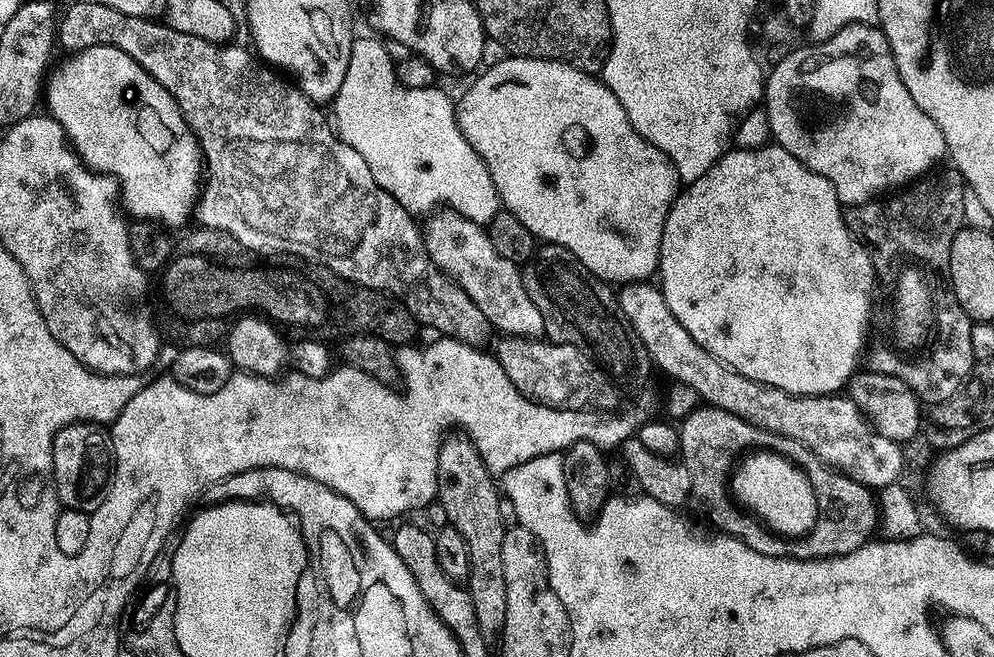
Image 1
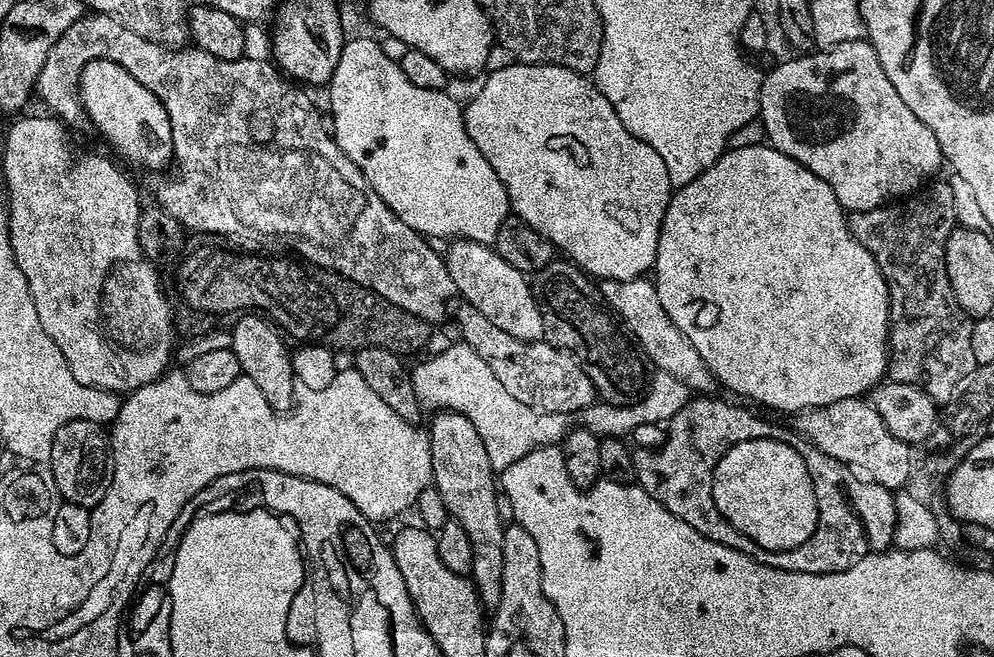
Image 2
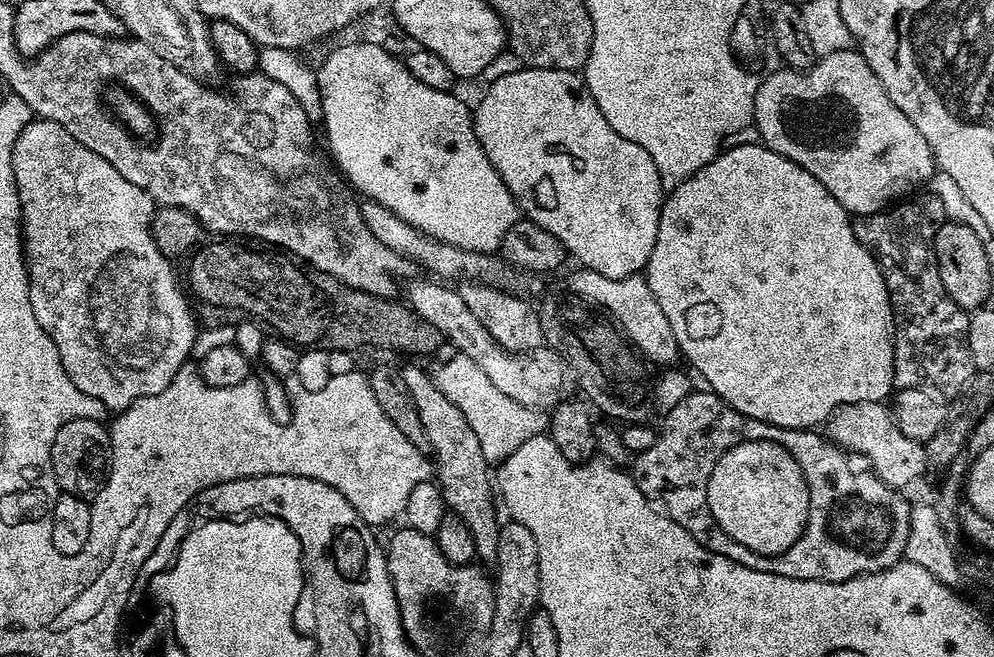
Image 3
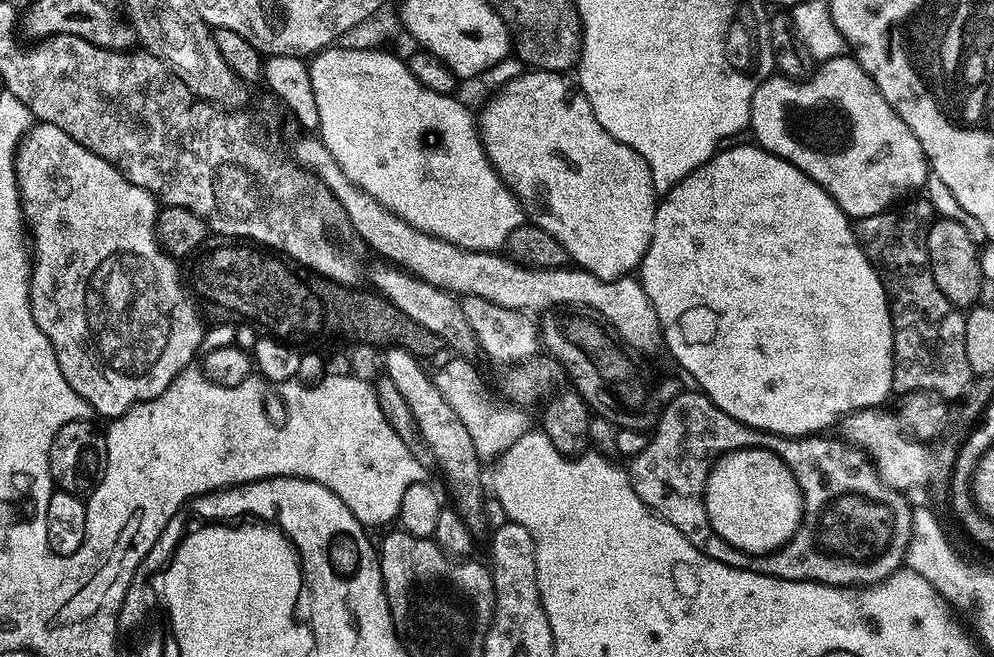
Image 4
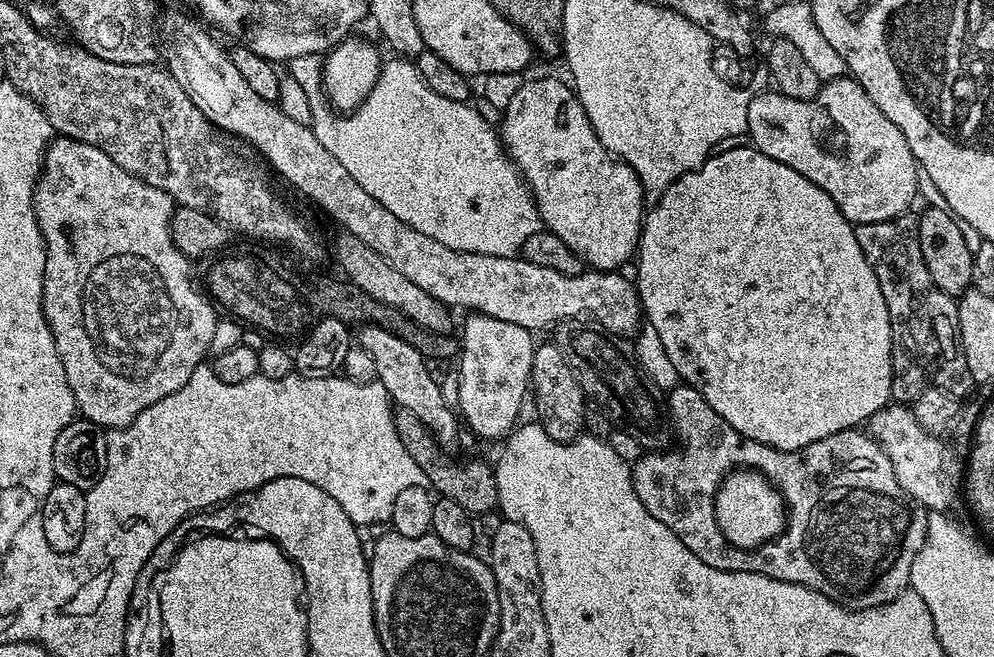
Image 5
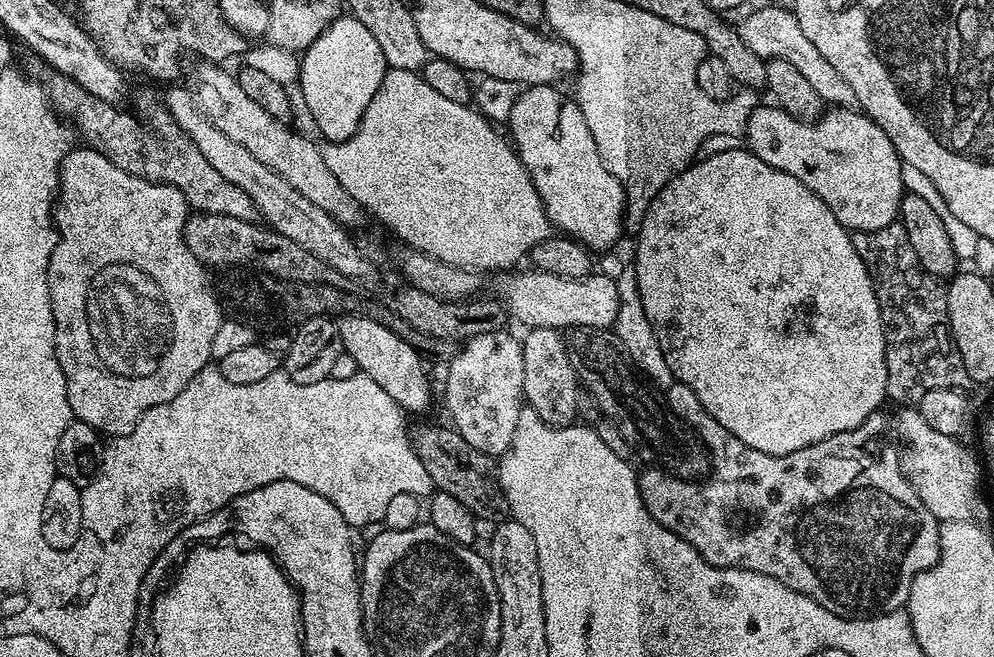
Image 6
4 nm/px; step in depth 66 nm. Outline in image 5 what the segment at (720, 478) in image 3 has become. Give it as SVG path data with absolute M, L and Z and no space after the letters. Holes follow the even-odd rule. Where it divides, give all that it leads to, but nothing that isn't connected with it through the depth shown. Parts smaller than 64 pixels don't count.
M735 469L728 473L713 497L713 504L715 506L715 520L718 522L719 529L722 530L726 540L736 548L753 551L758 545L775 539L786 527L786 505L782 495L771 481L765 479L755 469Z

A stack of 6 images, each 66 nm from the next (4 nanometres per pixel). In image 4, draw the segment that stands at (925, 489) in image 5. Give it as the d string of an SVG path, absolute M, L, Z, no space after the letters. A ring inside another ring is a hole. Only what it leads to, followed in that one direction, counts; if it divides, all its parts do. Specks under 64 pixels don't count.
M883 407L863 408L857 412L851 412L849 416L844 417L842 421L843 439L850 444L855 444L867 452L876 471L880 473L882 482L886 482L886 486L890 486L896 492L905 494L911 493L911 488L920 488L932 476L932 456L928 453L929 445L916 439L915 435L900 432L900 420L892 412L883 412Z

